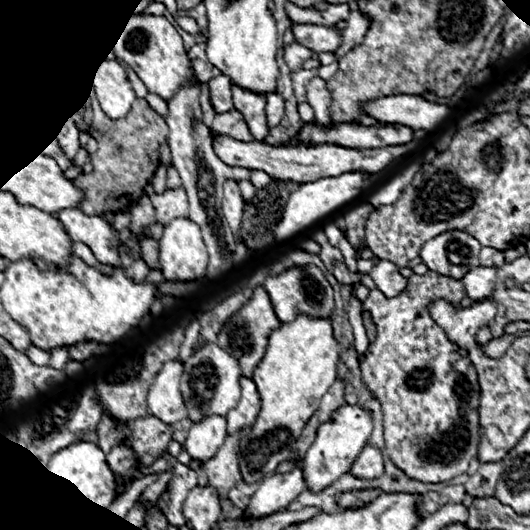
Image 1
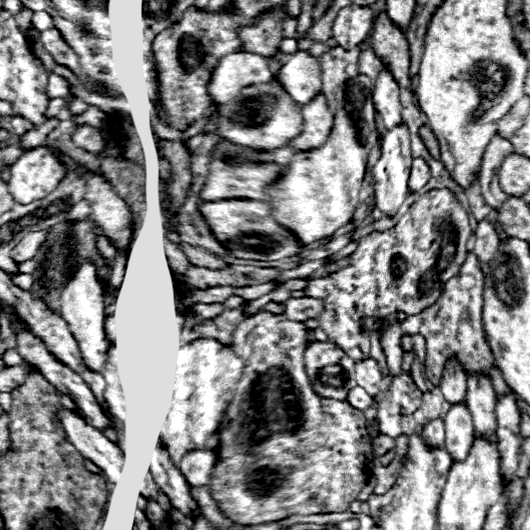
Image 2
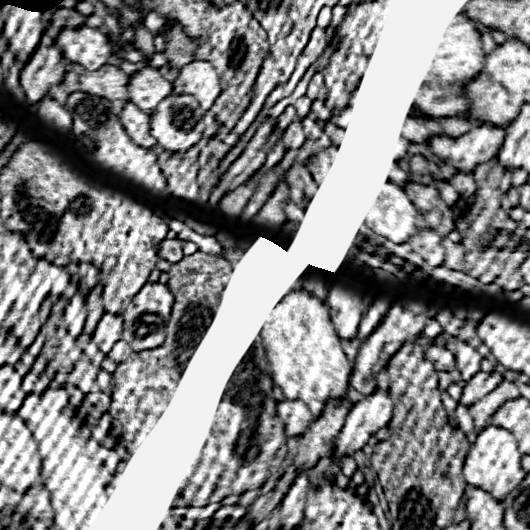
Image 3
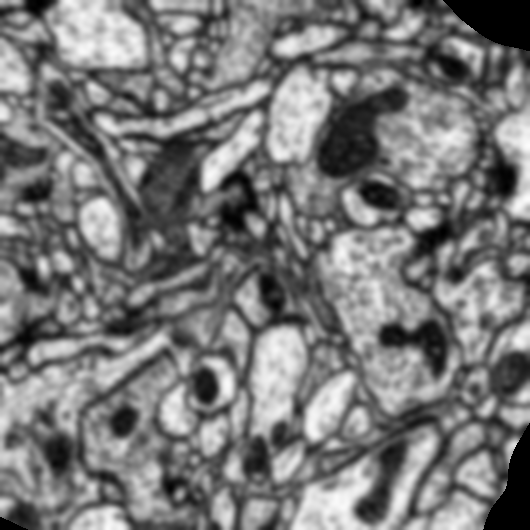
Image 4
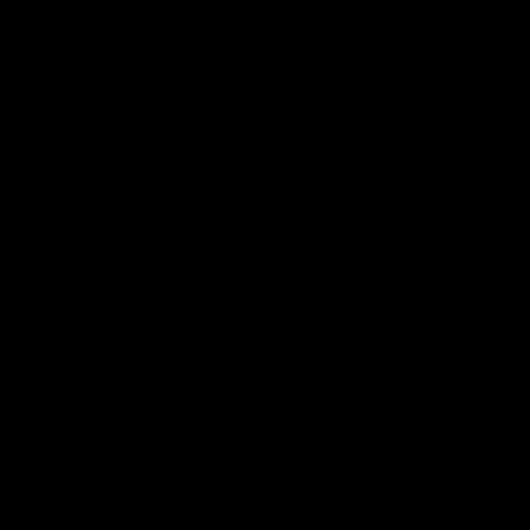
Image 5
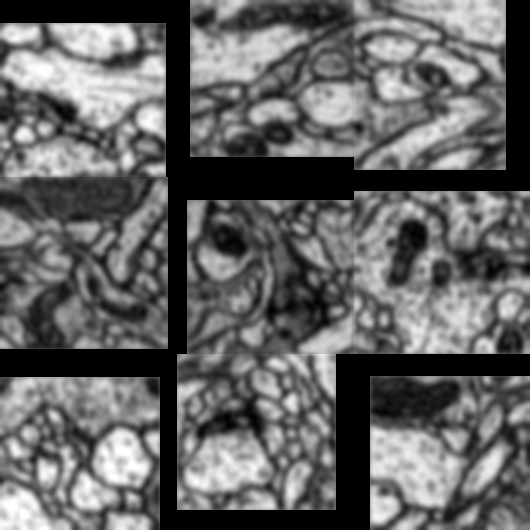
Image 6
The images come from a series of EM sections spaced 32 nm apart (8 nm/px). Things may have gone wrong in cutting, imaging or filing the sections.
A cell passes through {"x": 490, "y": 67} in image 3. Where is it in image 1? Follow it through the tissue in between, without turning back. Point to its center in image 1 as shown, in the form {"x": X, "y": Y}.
{"x": 16, "y": 231}

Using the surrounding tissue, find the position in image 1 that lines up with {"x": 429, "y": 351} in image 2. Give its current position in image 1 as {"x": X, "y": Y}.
{"x": 508, "y": 354}

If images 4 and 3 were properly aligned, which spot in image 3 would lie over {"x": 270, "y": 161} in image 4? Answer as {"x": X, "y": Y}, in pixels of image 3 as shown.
{"x": 302, "y": 292}

